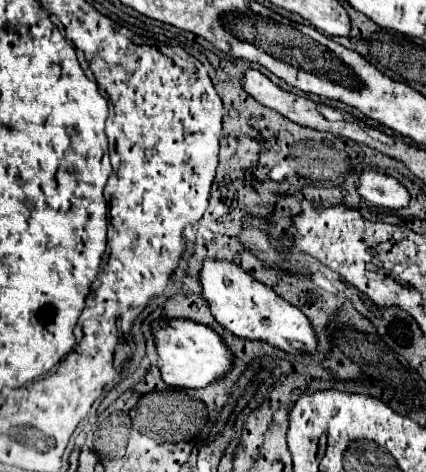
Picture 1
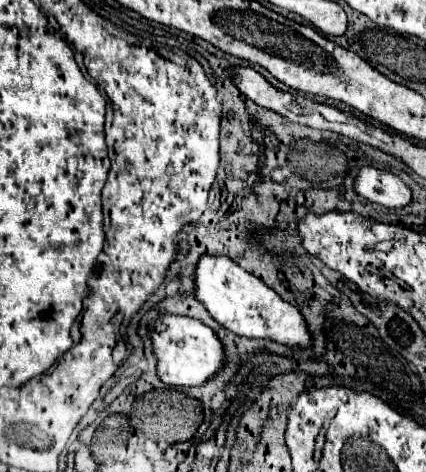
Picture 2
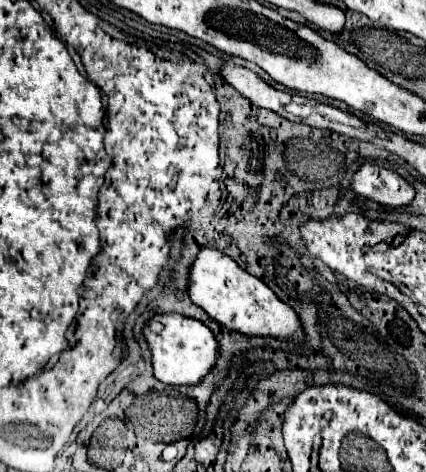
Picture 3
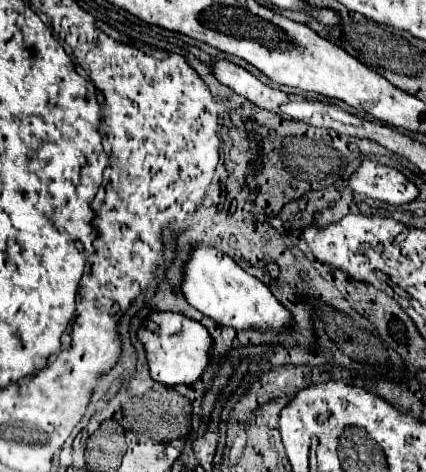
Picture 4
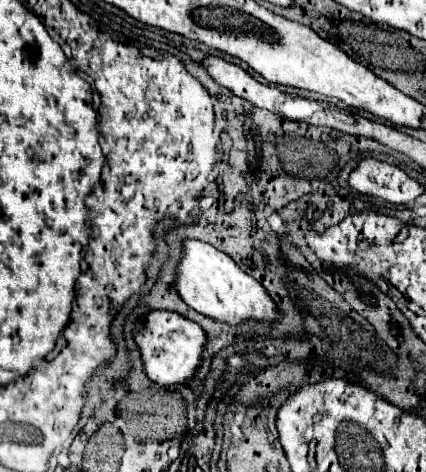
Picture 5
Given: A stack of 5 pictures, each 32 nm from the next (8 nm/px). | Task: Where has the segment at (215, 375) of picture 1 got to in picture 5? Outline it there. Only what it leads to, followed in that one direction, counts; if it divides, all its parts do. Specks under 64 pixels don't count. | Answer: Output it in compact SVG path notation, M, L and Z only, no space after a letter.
M152 310L146 314L142 326L134 334L136 344L140 346L144 370L148 378L160 386L184 384L194 378L202 364L202 352L206 348L206 332L192 320L178 316L176 312Z

